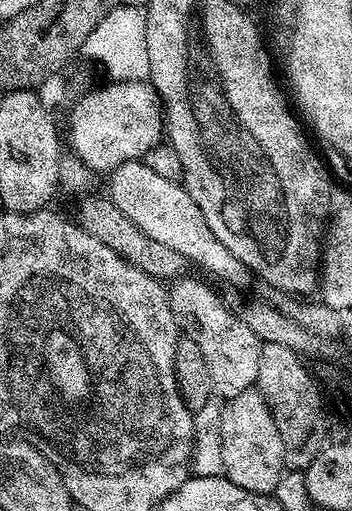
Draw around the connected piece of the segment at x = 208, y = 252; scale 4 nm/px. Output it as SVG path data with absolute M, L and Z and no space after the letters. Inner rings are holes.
M143 160L126 161L117 169L110 173L107 178L108 189L106 195L150 239L155 239L158 243L163 243L165 247L170 247L178 251L193 266L201 265L208 273L213 273L216 277L232 277L238 270L238 262L222 243L210 231L206 219L202 219L202 211L198 211L198 203L190 199L190 195L184 190L180 181L162 179L162 175L150 171L150 167L144 165Z

